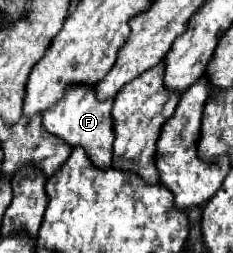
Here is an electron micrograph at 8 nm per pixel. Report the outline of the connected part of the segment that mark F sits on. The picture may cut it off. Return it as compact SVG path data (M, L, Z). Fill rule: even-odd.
M72 85L66 89L66 97L46 109L42 125L46 131L62 137L72 147L82 145L96 167L108 167L112 163L112 143L114 129L110 129L110 105L114 101L98 101L94 93L94 85Z

